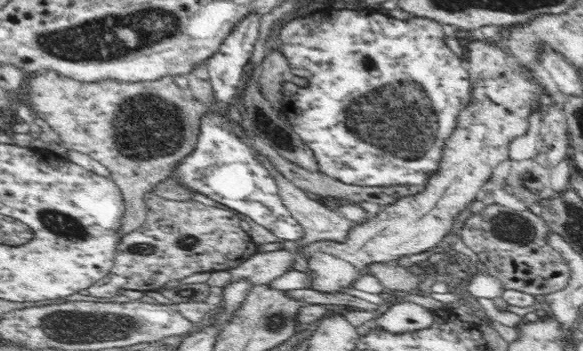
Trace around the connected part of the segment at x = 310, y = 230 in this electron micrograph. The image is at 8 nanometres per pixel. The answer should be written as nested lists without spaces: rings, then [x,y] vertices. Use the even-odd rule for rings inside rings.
[[[254,151],[255,156],[263,167],[267,168],[270,175],[276,181],[278,186],[279,195],[281,196],[282,202],[285,207],[290,211],[290,214],[303,228],[304,235],[298,242],[302,247],[316,241],[335,241],[345,242],[348,237],[348,231],[355,225],[343,215],[337,213],[334,208],[330,207],[327,202],[317,202],[316,200],[310,199],[306,195],[306,191],[298,188],[295,184],[292,184],[288,179],[285,179],[278,169],[269,161],[268,157],[261,155],[257,151]]]

